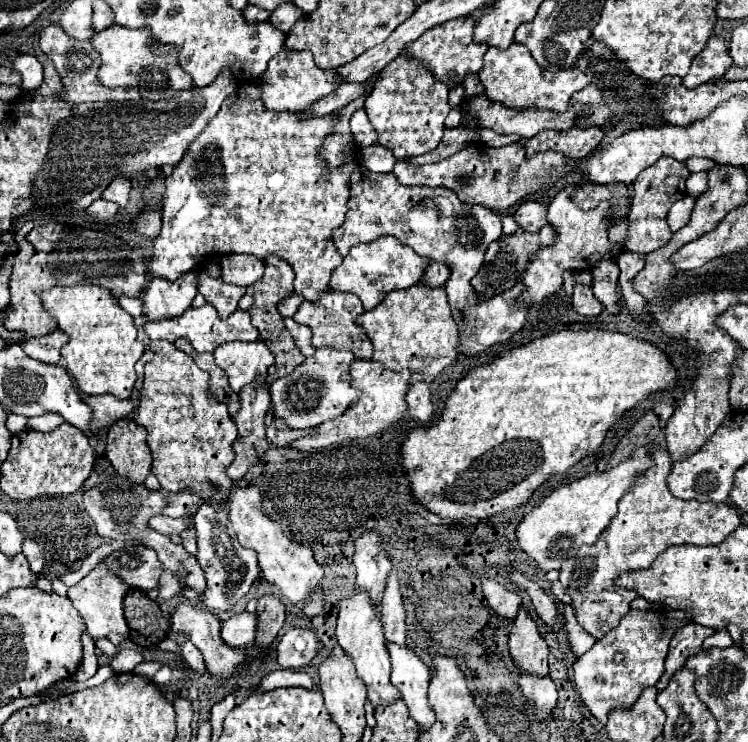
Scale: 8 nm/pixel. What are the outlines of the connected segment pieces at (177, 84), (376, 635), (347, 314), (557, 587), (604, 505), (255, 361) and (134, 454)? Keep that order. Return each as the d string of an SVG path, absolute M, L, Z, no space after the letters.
M112 25L100 33L94 33L92 45L102 57L102 65L98 71L98 79L106 87L138 87L144 99L170 99L178 91L192 89L192 79L178 65L178 55L172 47L160 47L162 55L152 53L150 45L152 37L146 29L126 29L120 25Z
M360 591L360 593L354 593L350 599L344 599L338 603L336 639L338 639L338 645L352 657L358 677L368 687L368 701L372 703L374 709L380 705L392 705L398 699L402 699L400 691L396 691L396 687L392 687L390 683L390 655L384 643L380 615L376 613L376 607L370 605L368 593Z
M326 291L322 297L314 303L304 301L300 309L294 315L294 321L310 327L312 331L312 347L332 347L332 349L346 349L352 351L358 359L370 359L372 355L372 343L366 337L366 331L356 325L356 317L364 311L360 299L352 293L338 293L338 291Z
M554 581L552 587L550 587L550 591L552 591L552 597L554 597L558 603L562 603L562 605L570 605L572 599L566 595L566 591L564 591L564 587L562 587L560 581Z
M634 455L610 471L592 473L584 479L554 489L516 525L518 545L528 555L528 561L536 563L540 571L552 571L560 569L562 561L566 559L566 551L574 553L582 545L592 545L616 515L620 497L628 493L632 485L636 485L638 473L648 465L652 465L652 459L648 455Z
M224 343L214 351L214 361L220 369L224 369L230 387L240 393L242 385L252 383L256 377L266 379L268 365L274 363L274 355L270 349L260 343Z
M118 421L106 435L106 457L116 475L130 483L144 483L150 473L146 429L134 421Z

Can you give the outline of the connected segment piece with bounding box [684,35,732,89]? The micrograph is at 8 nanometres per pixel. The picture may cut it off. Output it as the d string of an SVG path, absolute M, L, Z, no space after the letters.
M712 35L706 49L694 57L692 67L688 71L688 75L684 77L684 85L686 87L698 87L706 81L710 81L712 77L720 77L726 73L726 69L732 65L732 59L728 55L728 47L726 43Z

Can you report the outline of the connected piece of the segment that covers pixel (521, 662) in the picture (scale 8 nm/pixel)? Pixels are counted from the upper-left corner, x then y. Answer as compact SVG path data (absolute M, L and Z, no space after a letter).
M520 609L516 621L512 623L508 645L510 657L520 673L536 677L548 675L548 645L524 609Z

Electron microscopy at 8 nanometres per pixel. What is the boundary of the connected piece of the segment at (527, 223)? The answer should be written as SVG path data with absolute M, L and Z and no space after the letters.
M536 201L520 203L516 213L514 213L514 219L524 231L540 231L544 225L548 225L546 205L540 205Z

